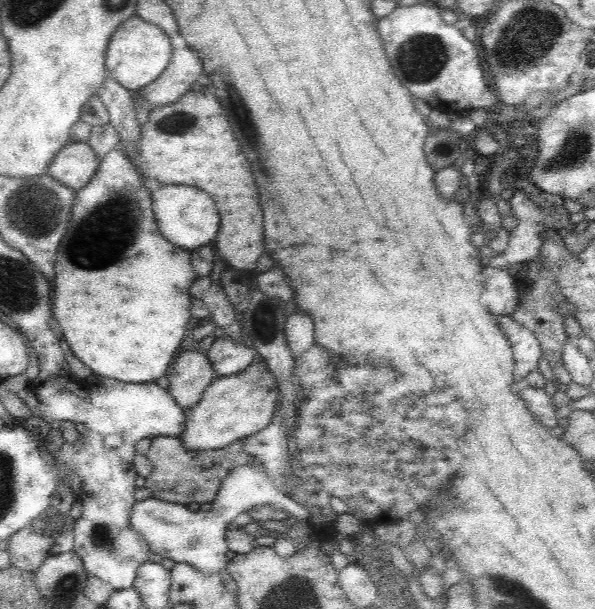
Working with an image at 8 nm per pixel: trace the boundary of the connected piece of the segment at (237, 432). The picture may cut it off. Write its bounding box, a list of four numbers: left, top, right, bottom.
[180,362,280,450]

